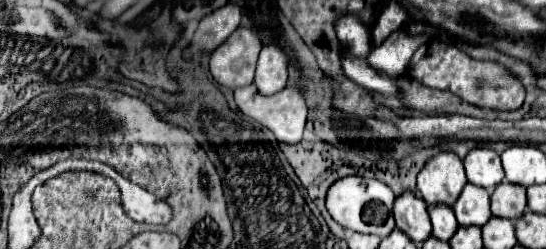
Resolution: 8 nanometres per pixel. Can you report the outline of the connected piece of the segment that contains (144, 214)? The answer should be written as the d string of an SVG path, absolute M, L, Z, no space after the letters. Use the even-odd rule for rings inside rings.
M139 185L133 187L119 187L123 211L139 221L139 223L153 223L153 225L167 225L171 221L171 207L145 191Z

